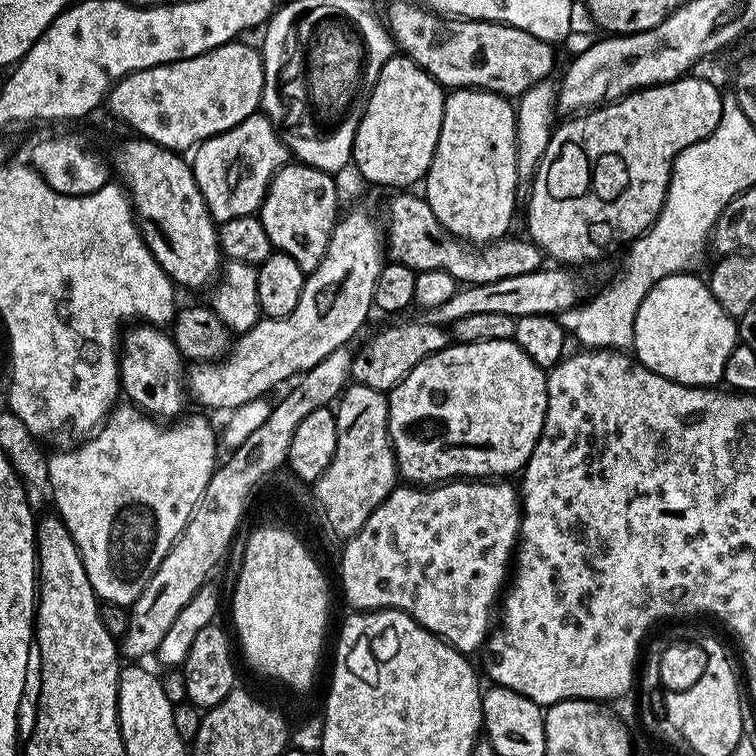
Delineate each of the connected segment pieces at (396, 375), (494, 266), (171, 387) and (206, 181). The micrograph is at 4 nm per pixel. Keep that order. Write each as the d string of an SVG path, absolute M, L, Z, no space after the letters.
M423 319L408 320L405 324L396 324L393 328L384 328L376 332L364 344L361 352L352 357L352 380L362 386L370 386L374 390L387 393L395 384L402 382L418 362L427 356L433 356L447 348L450 336L441 325L426 324Z
M408 190L401 191L388 204L388 224L386 220L386 256L389 261L401 264L407 268L414 269L415 272L425 272L426 270L446 270L446 274L450 274L457 282L464 286L474 284L489 284L490 282L498 282L502 278L514 278L518 274L530 274L536 272L546 260L545 253L540 251L538 245L533 244L531 239L512 240L513 238L505 238L495 240L493 244L481 244L473 246L463 240L459 240L450 230L446 230L446 226L442 226L438 222L438 218L434 218L434 210L430 210L428 201L423 195L416 194Z
M140 322L123 333L120 346L120 386L123 395L131 403L153 418L172 422L185 411L186 361L163 327Z
M257 114L251 120L238 122L238 126L202 141L195 149L196 157L190 160L192 173L213 220L223 222L259 213L274 174L290 160L289 147L282 138L280 141L276 130L277 125L266 115Z

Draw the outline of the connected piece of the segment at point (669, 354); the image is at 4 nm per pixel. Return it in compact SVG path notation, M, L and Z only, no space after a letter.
M687 271L674 272L659 280L650 294L642 298L642 306L638 306L638 314L634 318L632 348L636 359L662 378L687 384L690 388L716 386L723 381L726 358L730 358L730 350L734 350L738 342L738 324L729 312L722 310L718 298L714 298L701 277L699 280L696 276L688 275L692 274Z

